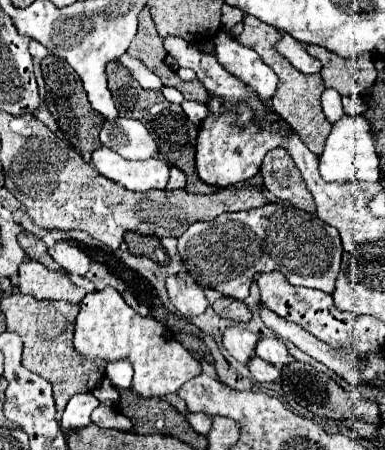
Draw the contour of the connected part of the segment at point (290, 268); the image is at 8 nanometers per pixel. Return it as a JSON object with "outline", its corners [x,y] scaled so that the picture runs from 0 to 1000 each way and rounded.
{"outline":[[[699,449],[683,462],[605,471],[600,484],[506,493],[465,524],[460,556],[506,627],[569,644],[584,658],[636,667],[657,613],[709,600],[725,600],[761,636],[865,653],[891,542],[881,516],[823,480],[771,462],[740,462],[730,449]]]}

